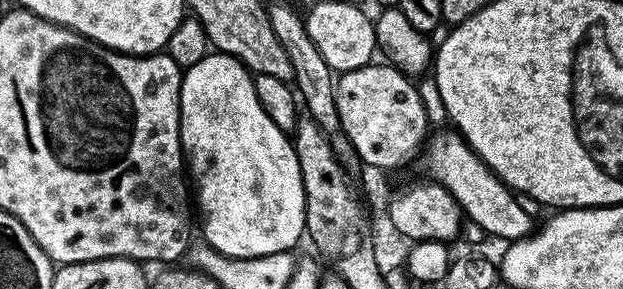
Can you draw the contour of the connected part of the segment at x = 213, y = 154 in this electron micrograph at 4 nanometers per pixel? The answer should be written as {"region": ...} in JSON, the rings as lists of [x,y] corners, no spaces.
{"region":[[[218,50],[208,51],[197,66],[189,66],[183,73],[181,82],[181,94],[179,95],[179,137],[183,147],[184,157],[189,158],[189,176],[193,181],[193,192],[199,195],[197,208],[203,211],[203,236],[202,239],[210,244],[221,254],[232,256],[233,258],[257,258],[258,256],[268,256],[278,252],[286,252],[294,249],[295,243],[299,239],[304,239],[306,222],[306,196],[303,189],[302,170],[298,164],[298,156],[295,153],[295,145],[292,137],[274,124],[273,119],[269,118],[265,110],[262,109],[261,102],[257,98],[257,90],[252,73],[235,56],[227,52]]]}

